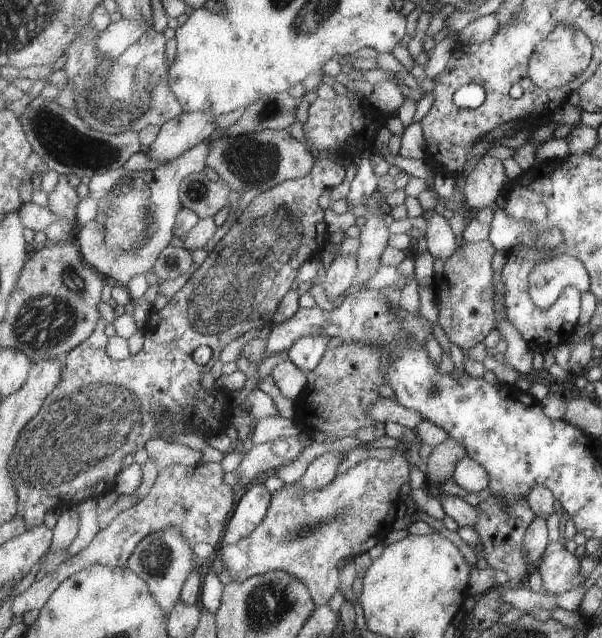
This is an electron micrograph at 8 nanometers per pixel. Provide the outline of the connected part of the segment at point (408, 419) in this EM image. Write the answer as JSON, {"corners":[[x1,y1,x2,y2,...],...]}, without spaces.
{"corners":[[380,396,369,415,375,422,381,422,384,425,398,423,411,429,415,429,425,419,420,412,406,408,397,400,384,396]]}

